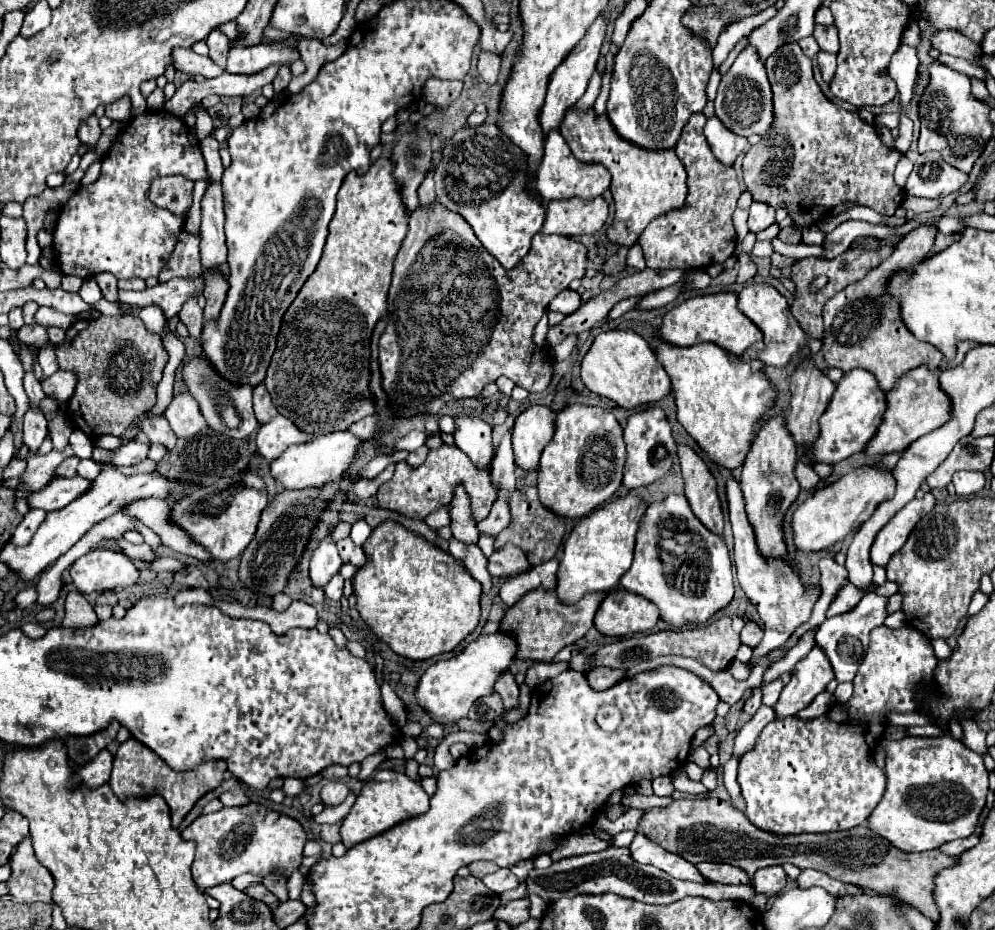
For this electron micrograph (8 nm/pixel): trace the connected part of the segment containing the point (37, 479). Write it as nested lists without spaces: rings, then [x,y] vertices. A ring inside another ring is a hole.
[[[66,446],[64,450],[52,450],[46,456],[36,456],[36,454],[28,454],[28,466],[26,472],[22,474],[22,484],[18,486],[18,498],[16,498],[16,510],[26,514],[28,512],[28,504],[26,504],[26,490],[40,490],[42,486],[46,486],[54,474],[54,470],[58,468],[58,464],[62,460],[66,460],[68,456],[74,456],[74,450],[70,446]]]

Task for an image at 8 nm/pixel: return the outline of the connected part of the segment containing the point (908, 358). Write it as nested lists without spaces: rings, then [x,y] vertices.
[[[920,226],[904,236],[904,240],[894,248],[892,256],[882,264],[872,268],[866,278],[852,282],[844,290],[830,298],[824,306],[824,346],[822,356],[830,368],[840,368],[850,372],[852,368],[864,368],[872,372],[884,392],[892,390],[896,380],[908,370],[926,364],[930,370],[938,370],[942,362],[942,352],[934,350],[928,342],[922,342],[906,330],[902,316],[898,316],[898,302],[886,294],[886,278],[894,274],[894,270],[910,270],[914,262],[922,260],[928,250],[934,246],[934,226]]]

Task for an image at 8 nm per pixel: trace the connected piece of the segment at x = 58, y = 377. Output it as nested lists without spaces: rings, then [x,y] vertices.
[[[58,370],[54,372],[50,378],[46,378],[42,382],[42,388],[48,396],[56,398],[58,404],[60,402],[66,402],[70,400],[70,396],[74,394],[74,388],[76,388],[76,382],[78,382],[78,376],[74,372],[66,372],[66,370]]]

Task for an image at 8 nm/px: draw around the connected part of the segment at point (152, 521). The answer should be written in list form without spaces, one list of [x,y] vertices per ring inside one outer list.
[[[140,498],[138,502],[132,502],[130,506],[122,508],[122,514],[132,516],[140,520],[144,526],[148,526],[152,532],[156,532],[162,538],[162,544],[172,548],[174,552],[180,552],[184,556],[192,556],[200,562],[212,562],[210,554],[202,546],[198,546],[186,530],[182,530],[172,518],[170,518],[172,506],[166,500],[160,498]]]

